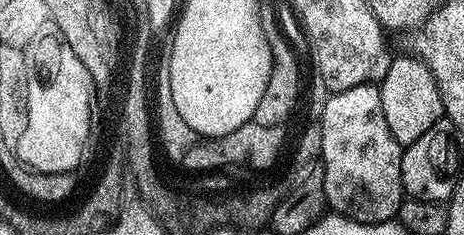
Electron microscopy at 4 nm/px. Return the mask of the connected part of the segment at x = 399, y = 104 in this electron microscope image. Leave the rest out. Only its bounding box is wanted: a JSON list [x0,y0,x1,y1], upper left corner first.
[378,56,444,147]

